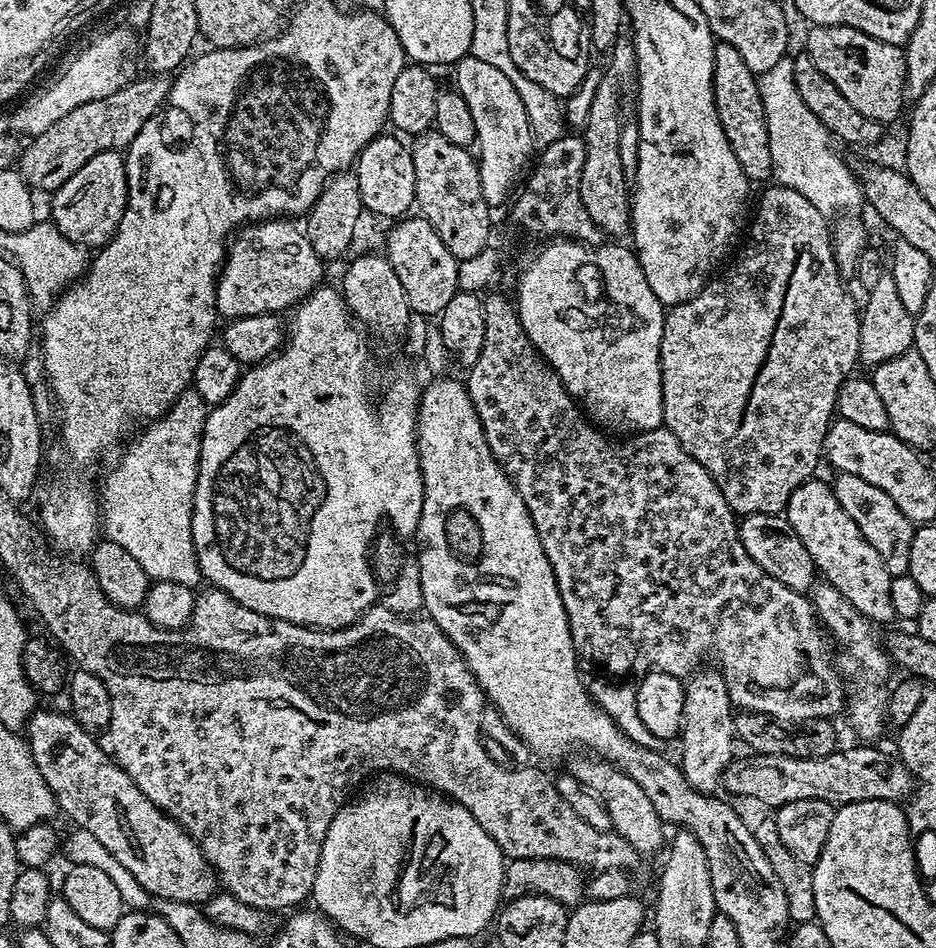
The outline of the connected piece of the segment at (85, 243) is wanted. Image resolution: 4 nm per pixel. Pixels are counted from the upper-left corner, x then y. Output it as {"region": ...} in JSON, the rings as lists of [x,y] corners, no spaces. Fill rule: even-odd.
{"region":[[[120,150],[94,154],[74,178],[51,193],[51,223],[70,242],[79,244],[85,250],[99,250],[110,242],[110,238],[118,230],[118,222],[122,222],[122,214],[128,201],[128,183],[126,182],[125,153]]]}

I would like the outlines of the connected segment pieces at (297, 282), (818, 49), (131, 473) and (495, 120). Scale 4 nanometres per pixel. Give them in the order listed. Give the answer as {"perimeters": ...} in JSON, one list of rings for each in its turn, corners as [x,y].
{"perimeters":[[[[273,218],[249,223],[231,237],[216,282],[216,311],[225,321],[238,320],[254,314],[284,314],[315,292],[324,276],[325,261],[310,246],[307,235],[295,228],[288,218]]],[[[818,24],[807,30],[807,56],[814,62],[814,66],[818,66],[818,70],[822,70],[822,74],[826,74],[826,78],[830,78],[830,82],[834,82],[834,86],[838,86],[838,90],[842,90],[846,102],[850,102],[854,110],[885,126],[891,125],[891,120],[899,118],[900,111],[906,105],[906,62],[901,45],[870,38],[870,34],[862,34],[862,30],[841,24]]],[[[195,390],[179,396],[165,416],[151,421],[145,427],[148,429],[127,445],[128,453],[109,470],[104,485],[98,488],[103,535],[118,542],[126,554],[138,558],[138,566],[146,570],[149,581],[182,582],[182,586],[193,589],[201,583],[192,541],[192,503],[200,435],[208,414],[204,399]]],[[[471,54],[464,56],[455,63],[454,71],[456,71],[454,87],[462,94],[462,98],[466,98],[466,106],[470,106],[470,114],[474,117],[474,130],[476,131],[474,148],[478,153],[480,165],[482,198],[486,198],[489,209],[496,210],[499,204],[506,203],[507,205],[513,199],[514,193],[525,183],[534,164],[534,152],[532,156],[534,141],[530,122],[526,118],[526,106],[522,106],[522,98],[518,98],[518,90],[514,90],[510,78],[506,78],[502,70],[490,66],[490,62],[482,62],[482,58],[474,58]]]]}

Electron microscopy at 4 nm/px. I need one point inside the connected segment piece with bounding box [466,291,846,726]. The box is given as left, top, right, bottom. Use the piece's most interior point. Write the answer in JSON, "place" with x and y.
{"place":[647,557]}

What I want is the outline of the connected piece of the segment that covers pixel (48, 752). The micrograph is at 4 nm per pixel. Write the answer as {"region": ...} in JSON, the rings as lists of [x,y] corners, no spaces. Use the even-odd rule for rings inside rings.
{"region":[[[36,710],[28,720],[26,739],[38,766],[38,774],[46,778],[46,786],[50,786],[54,794],[57,809],[61,813],[65,812],[73,820],[72,824],[76,828],[94,834],[95,838],[110,850],[110,854],[126,870],[130,870],[130,874],[152,898],[203,905],[204,900],[215,894],[216,888],[218,892],[218,881],[212,863],[205,858],[200,847],[188,837],[182,825],[166,815],[161,808],[154,806],[154,802],[150,802],[146,794],[138,790],[136,783],[117,766],[116,761],[106,751],[105,745],[100,745],[96,741],[99,739],[93,733],[87,732],[67,711]]]}

